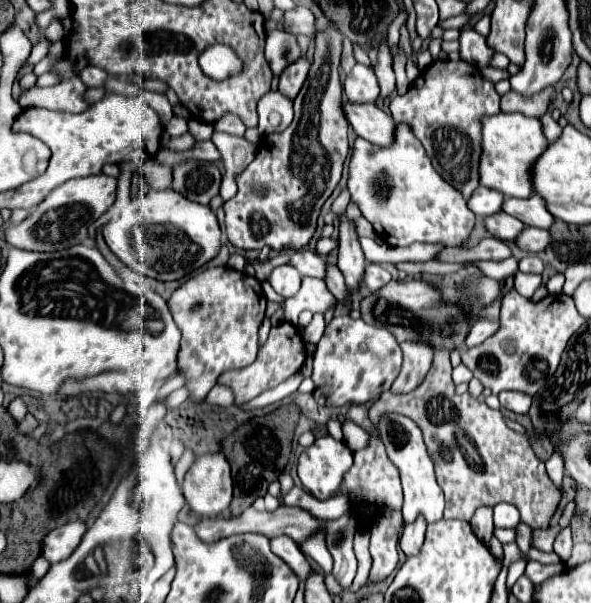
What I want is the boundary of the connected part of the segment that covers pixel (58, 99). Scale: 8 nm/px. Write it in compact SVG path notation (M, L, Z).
M63 82L55 88L47 88L43 92L21 94L17 98L21 108L47 108L57 112L83 112L87 110L87 102L83 102L81 94L85 92L81 82Z

